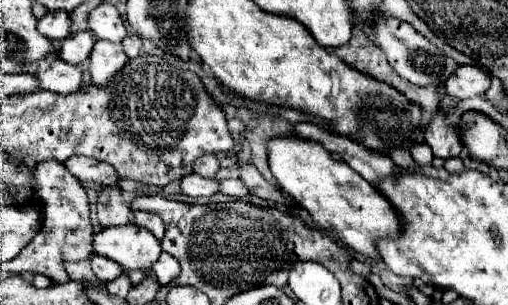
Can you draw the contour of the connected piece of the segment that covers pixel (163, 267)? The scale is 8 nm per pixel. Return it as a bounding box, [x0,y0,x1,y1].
[153,251,181,287]

